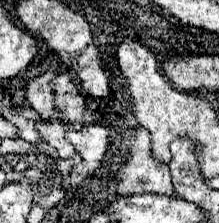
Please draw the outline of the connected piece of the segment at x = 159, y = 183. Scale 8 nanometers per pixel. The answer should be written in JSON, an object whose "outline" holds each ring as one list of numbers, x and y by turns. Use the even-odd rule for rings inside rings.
{"outline":[[136,127,136,135,130,141,130,155,124,161,118,177,118,195,158,193,172,195,170,171,164,163,158,163,150,151,150,133,144,127]]}

